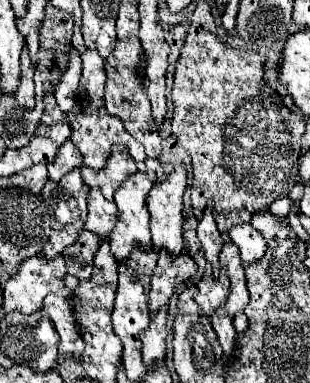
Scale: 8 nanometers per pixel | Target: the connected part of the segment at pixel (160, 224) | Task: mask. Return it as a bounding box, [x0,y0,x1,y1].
[146,167,186,255]

